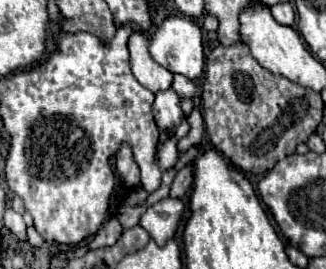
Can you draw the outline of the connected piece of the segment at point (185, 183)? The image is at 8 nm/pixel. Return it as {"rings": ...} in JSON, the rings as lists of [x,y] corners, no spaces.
{"rings":[[[186,165],[178,171],[174,183],[172,183],[172,189],[170,189],[170,197],[176,197],[176,199],[186,199],[186,195],[190,193],[190,187],[192,187],[192,167]]]}

